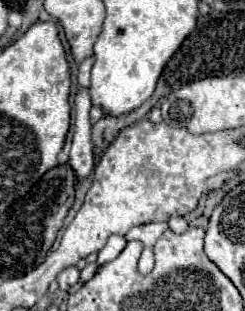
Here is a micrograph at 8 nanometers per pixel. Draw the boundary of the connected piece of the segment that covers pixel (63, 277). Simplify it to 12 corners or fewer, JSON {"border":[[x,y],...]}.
{"border":[[68,267],[58,275],[58,287],[68,291],[78,283],[78,269]]}

